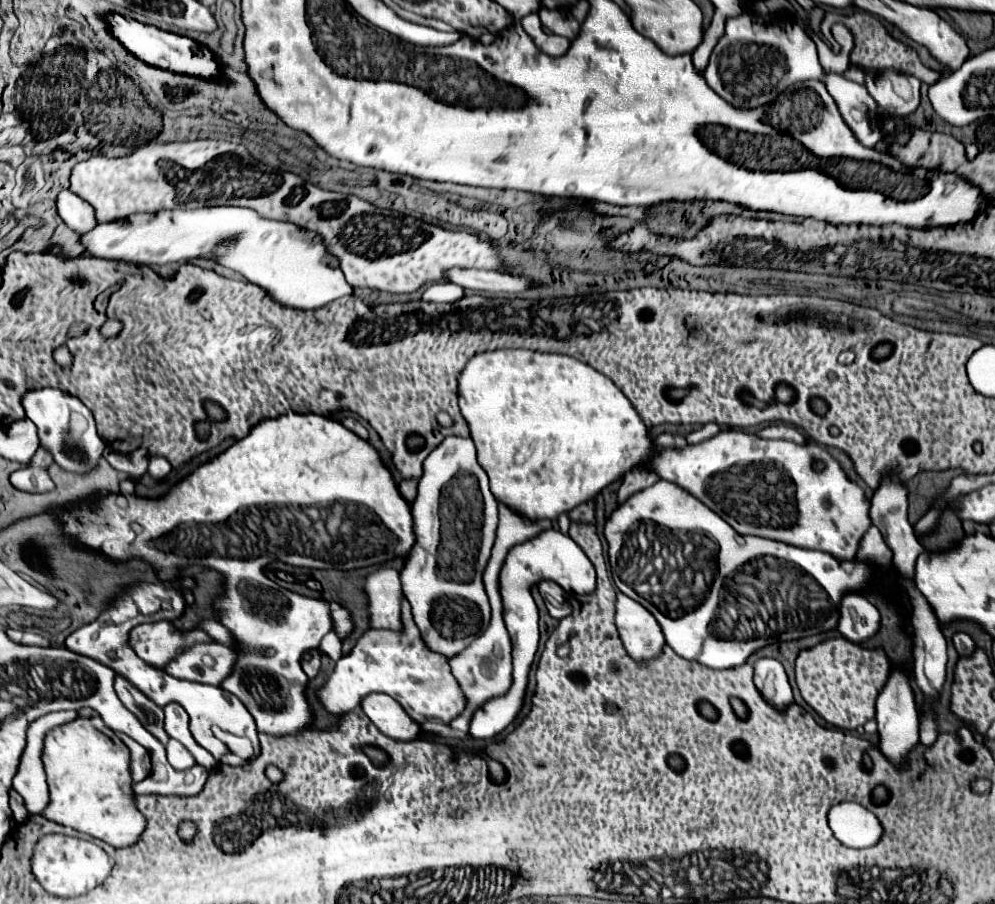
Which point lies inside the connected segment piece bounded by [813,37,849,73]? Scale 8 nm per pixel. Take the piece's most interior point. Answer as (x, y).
(837, 63)

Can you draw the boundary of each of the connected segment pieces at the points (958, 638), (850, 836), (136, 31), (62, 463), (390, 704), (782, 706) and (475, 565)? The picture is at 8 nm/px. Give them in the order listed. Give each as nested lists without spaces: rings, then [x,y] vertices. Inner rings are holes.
[[[957,631],[957,633],[953,635],[953,643],[955,643],[959,655],[965,655],[965,657],[967,657],[967,655],[971,655],[971,653],[975,651],[973,639],[971,639],[967,633],[963,633],[963,631]]]
[[[839,803],[829,811],[831,831],[837,839],[851,849],[869,849],[883,837],[879,819],[857,803]]]
[[[107,13],[105,15],[109,33],[129,51],[133,53],[137,59],[153,65],[153,67],[161,67],[161,69],[169,69],[169,71],[177,71],[177,73],[185,73],[185,75],[197,75],[203,79],[219,79],[219,63],[213,57],[211,51],[207,51],[207,47],[203,47],[201,43],[171,33],[171,31],[161,31],[153,25],[145,25],[139,23],[131,17],[123,17],[119,13]]]
[[[45,387],[45,389],[25,393],[23,407],[25,407],[27,417],[39,429],[41,447],[45,447],[53,455],[53,461],[61,469],[65,469],[69,473],[91,473],[99,465],[105,443],[97,435],[93,413],[77,397],[73,397],[61,389]]]
[[[377,693],[367,695],[365,699],[361,699],[361,709],[375,723],[375,727],[391,739],[411,741],[421,731],[419,725],[413,719],[409,719],[405,709],[401,709],[399,703],[391,697]]]
[[[759,657],[755,661],[755,687],[763,695],[763,699],[777,711],[787,711],[793,703],[791,685],[787,681],[787,673],[783,665],[773,657]]]
[[[445,437],[433,453],[423,463],[423,477],[419,479],[417,499],[411,505],[413,513],[413,533],[417,537],[411,552],[405,559],[404,567],[400,571],[403,595],[407,597],[415,623],[425,633],[425,643],[433,651],[443,651],[443,655],[457,655],[465,649],[483,629],[489,625],[489,597],[483,587],[483,571],[489,561],[491,547],[495,543],[495,531],[499,523],[499,507],[489,491],[489,481],[483,467],[477,463],[475,445],[471,439],[463,437]],[[443,497],[443,529],[441,529],[441,515],[439,503]]]

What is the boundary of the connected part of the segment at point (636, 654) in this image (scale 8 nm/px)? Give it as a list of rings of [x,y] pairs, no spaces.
[[[621,591],[617,593],[615,623],[623,639],[623,645],[633,659],[641,661],[659,655],[665,643],[659,623],[641,603],[629,599]]]

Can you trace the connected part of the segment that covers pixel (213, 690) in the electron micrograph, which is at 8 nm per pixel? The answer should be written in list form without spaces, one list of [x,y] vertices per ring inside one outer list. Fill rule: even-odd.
[[[139,667],[139,671],[143,673],[137,673],[137,677],[141,675],[143,679],[127,679],[129,683],[133,683],[145,697],[149,697],[153,703],[157,705],[165,705],[169,701],[177,701],[183,705],[183,709],[187,711],[189,715],[189,727],[191,727],[191,733],[193,737],[197,739],[199,745],[203,745],[207,751],[211,751],[211,755],[219,761],[219,763],[225,763],[225,765],[241,765],[245,763],[241,757],[237,757],[235,753],[231,753],[225,743],[221,743],[219,739],[215,739],[215,735],[211,733],[211,727],[213,725],[219,725],[221,729],[227,729],[235,735],[241,735],[241,737],[247,737],[251,739],[255,751],[259,747],[259,741],[257,741],[257,729],[255,729],[255,721],[253,717],[249,715],[249,711],[245,709],[245,705],[235,697],[235,695],[229,695],[225,689],[221,687],[215,687],[215,685],[203,685],[203,683],[189,683],[189,681],[179,681],[179,679],[173,679],[169,675],[165,675],[163,671],[151,671],[147,667]]]

